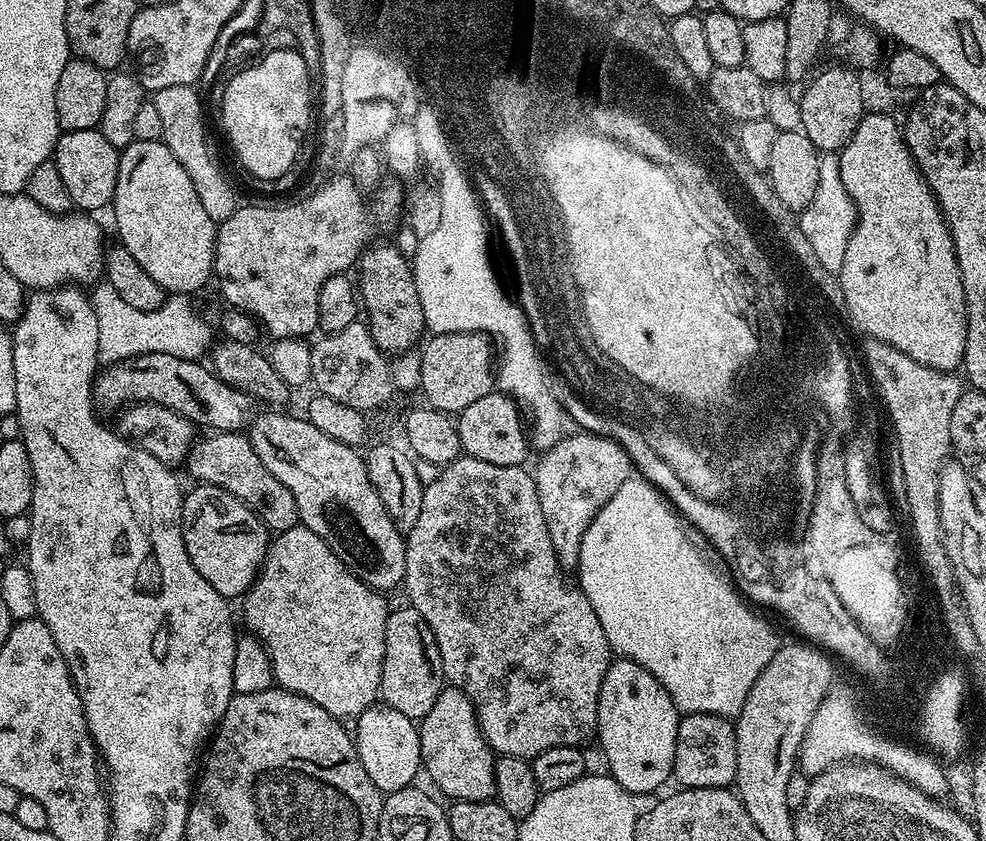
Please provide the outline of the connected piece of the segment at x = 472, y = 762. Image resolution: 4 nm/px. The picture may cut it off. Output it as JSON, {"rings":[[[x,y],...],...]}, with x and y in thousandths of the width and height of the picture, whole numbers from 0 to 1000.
{"rings":[[[452,816],[440,835],[440,844],[425,857],[426,902],[429,917],[451,942],[463,951],[498,951],[502,948],[503,899],[483,857],[483,845],[469,820]]]}

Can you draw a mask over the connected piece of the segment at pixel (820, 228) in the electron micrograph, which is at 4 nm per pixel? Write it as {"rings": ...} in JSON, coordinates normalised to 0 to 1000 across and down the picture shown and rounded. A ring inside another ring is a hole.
{"rings":[[[848,183],[833,184],[830,193],[830,221],[826,226],[826,235],[809,257],[809,270],[816,281],[818,297],[844,326],[854,321],[854,307],[858,302],[860,284],[868,266],[868,245],[858,231],[858,221],[854,221],[852,206],[852,187]]]}

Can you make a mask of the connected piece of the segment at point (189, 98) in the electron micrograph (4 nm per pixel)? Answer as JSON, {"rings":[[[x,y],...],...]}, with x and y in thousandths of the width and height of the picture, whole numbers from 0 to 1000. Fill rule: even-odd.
{"rings":[[[194,100],[185,102],[168,102],[168,107],[160,107],[153,115],[152,122],[160,130],[160,141],[164,144],[166,172],[185,193],[185,202],[193,207],[193,216],[197,216],[197,227],[208,247],[209,254],[217,264],[233,259],[241,246],[239,228],[211,168],[211,147],[207,144],[207,124],[203,120],[200,106]]]}

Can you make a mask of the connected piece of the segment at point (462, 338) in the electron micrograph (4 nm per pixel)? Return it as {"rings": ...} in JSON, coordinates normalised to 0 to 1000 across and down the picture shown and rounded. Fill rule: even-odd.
{"rings":[[[453,395],[447,400],[438,400],[435,409],[428,414],[426,419],[426,434],[428,445],[426,446],[425,465],[430,466],[430,471],[437,484],[445,490],[455,492],[466,492],[473,488],[473,483],[478,483],[480,478],[485,478],[493,468],[501,465],[501,409],[490,395]]]}

